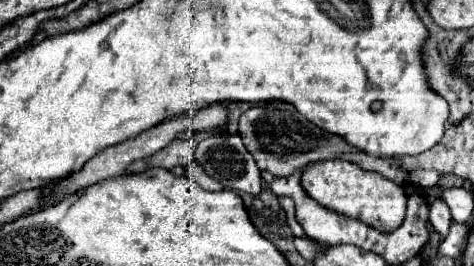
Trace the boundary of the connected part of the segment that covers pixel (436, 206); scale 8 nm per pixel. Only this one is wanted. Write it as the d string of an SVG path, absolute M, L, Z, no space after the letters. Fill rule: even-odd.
M435 199L431 203L431 213L429 213L429 221L431 225L435 227L435 231L443 237L447 237L449 233L449 227L451 227L451 213L449 213L449 207L443 199Z

